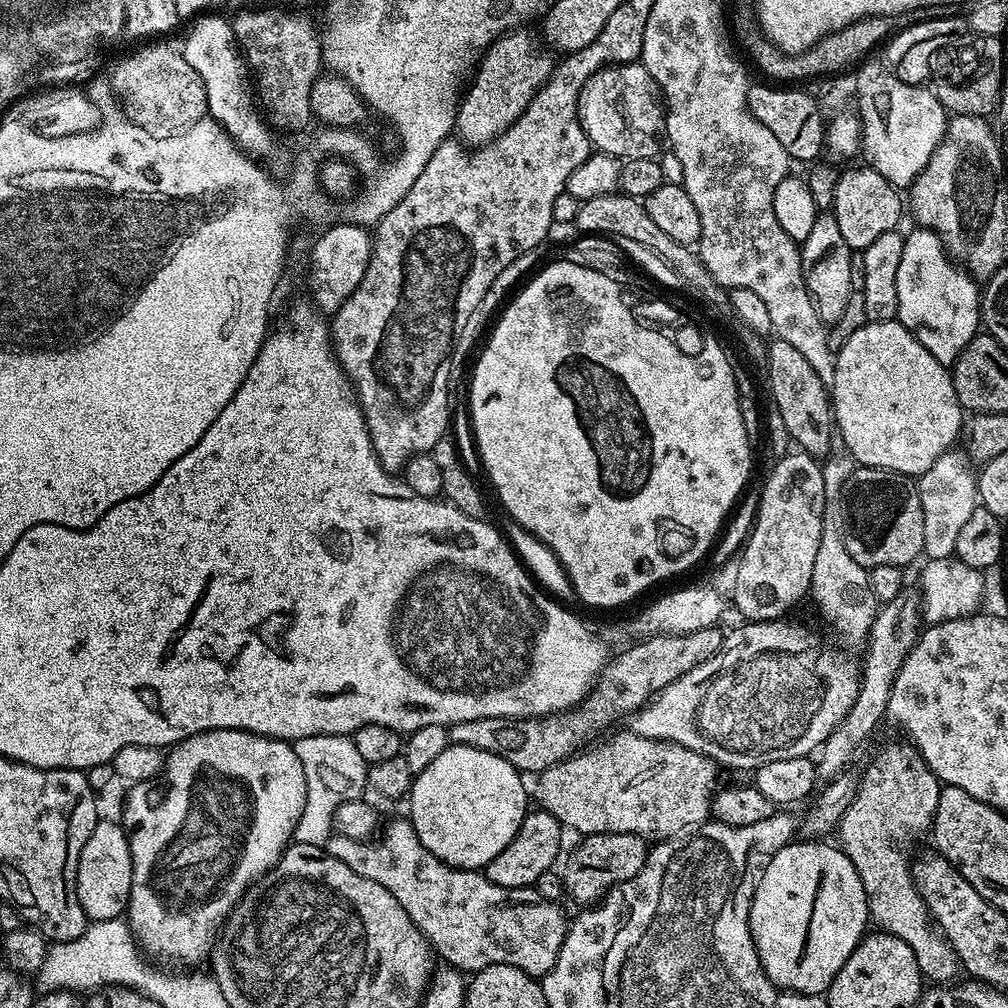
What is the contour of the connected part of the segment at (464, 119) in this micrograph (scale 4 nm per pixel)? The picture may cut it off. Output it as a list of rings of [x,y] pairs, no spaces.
[[[524,30],[505,32],[479,57],[476,77],[468,93],[466,88],[456,110],[454,132],[461,141],[487,142],[500,135],[526,110],[536,91],[552,75],[554,60],[520,31]]]

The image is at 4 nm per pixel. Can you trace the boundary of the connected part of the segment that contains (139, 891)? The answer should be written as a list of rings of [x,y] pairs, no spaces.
[[[210,730],[188,736],[180,743],[171,745],[170,751],[165,755],[164,766],[160,773],[153,780],[133,784],[127,790],[129,791],[128,801],[124,804],[122,823],[124,831],[128,833],[128,846],[132,859],[132,881],[126,911],[128,928],[136,937],[136,943],[141,949],[149,957],[157,956],[157,958],[152,957],[157,961],[181,960],[184,964],[200,964],[204,960],[205,963],[228,915],[240,903],[244,893],[276,865],[278,858],[293,839],[296,823],[307,798],[306,778],[304,778],[302,764],[295,754],[293,745],[287,740],[276,740],[272,736],[259,736],[242,730]]]

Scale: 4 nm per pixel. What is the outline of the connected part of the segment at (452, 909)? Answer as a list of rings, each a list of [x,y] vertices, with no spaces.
[[[411,819],[392,820],[389,824],[387,821],[382,834],[370,840],[332,834],[326,847],[338,862],[346,862],[354,874],[386,886],[445,965],[464,974],[475,974],[491,964],[509,964],[537,978],[554,966],[570,923],[570,916],[559,908],[561,905],[539,894],[533,895],[533,900],[527,900],[524,894],[517,895],[520,897],[515,900],[515,895],[508,894],[505,900],[484,904],[483,871],[452,868],[434,858],[422,846]]]

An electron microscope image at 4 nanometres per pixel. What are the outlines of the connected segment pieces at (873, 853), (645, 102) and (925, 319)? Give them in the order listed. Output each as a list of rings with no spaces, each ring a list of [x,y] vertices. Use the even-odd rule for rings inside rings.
[[[903,743],[886,745],[863,769],[854,802],[850,802],[846,814],[842,814],[840,819],[838,847],[850,858],[850,862],[854,862],[854,870],[858,870],[862,878],[862,886],[868,895],[868,915],[876,924],[875,927],[894,938],[902,938],[902,942],[914,950],[914,958],[918,958],[921,977],[925,981],[932,980],[928,982],[933,985],[944,986],[957,979],[956,972],[961,971],[960,960],[952,944],[928,913],[928,906],[912,877],[910,856],[903,852],[904,843],[911,836],[920,836],[923,832],[925,835],[931,829],[932,815],[936,813],[942,783],[920,756],[919,750],[911,743]]]
[[[639,61],[614,64],[595,72],[581,96],[581,124],[593,147],[622,160],[655,159],[664,140],[665,106],[660,87]]]
[[[919,226],[913,229],[912,233],[904,236],[902,262],[898,262],[898,320],[915,340],[922,342],[922,346],[934,354],[939,364],[951,366],[981,331],[982,294],[950,259],[936,232]]]

